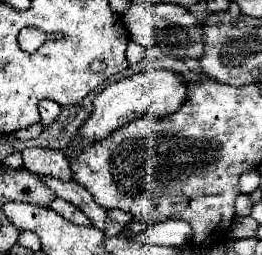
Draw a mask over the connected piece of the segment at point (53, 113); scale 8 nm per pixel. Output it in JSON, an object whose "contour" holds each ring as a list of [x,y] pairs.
{"contour":[[[43,99],[43,101],[39,101],[39,113],[41,113],[41,123],[49,125],[57,117],[59,105],[51,99]]]}

